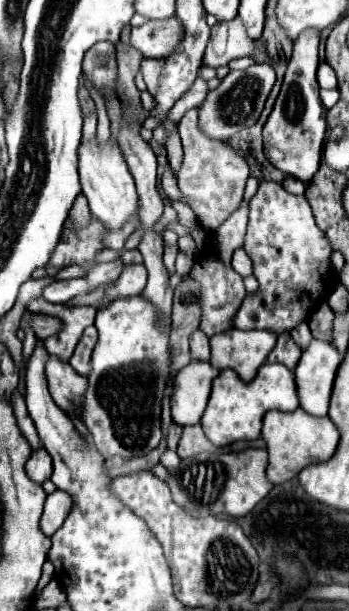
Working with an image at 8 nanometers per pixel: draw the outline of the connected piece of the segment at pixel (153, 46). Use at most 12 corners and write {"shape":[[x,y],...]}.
{"shape":[[175,18],[131,28],[131,46],[143,58],[163,58],[179,40]]}

